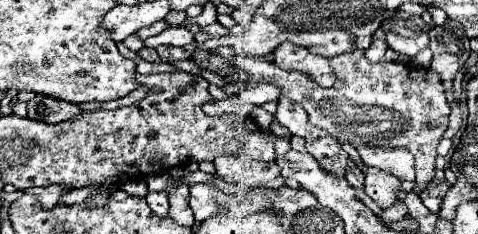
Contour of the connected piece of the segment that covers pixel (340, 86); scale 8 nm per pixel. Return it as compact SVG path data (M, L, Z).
M345 52L341 56L333 56L331 66L337 74L337 82L331 88L321 88L301 72L289 72L277 68L273 62L245 54L239 54L233 60L211 54L207 62L199 64L199 68L209 68L221 74L227 82L247 80L277 84L283 96L299 102L307 110L311 124L327 130L339 142L349 142L353 146L405 146L417 162L415 184L417 188L425 188L435 178L435 146L443 138L449 122L449 104L443 94L441 78L433 70L413 64L397 64L387 60L369 64L363 52Z

